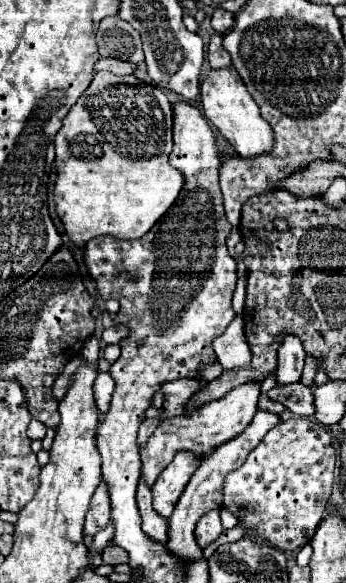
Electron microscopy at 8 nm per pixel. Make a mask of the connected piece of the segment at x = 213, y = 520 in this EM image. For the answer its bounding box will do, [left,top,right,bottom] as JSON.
[195,508,223,548]

